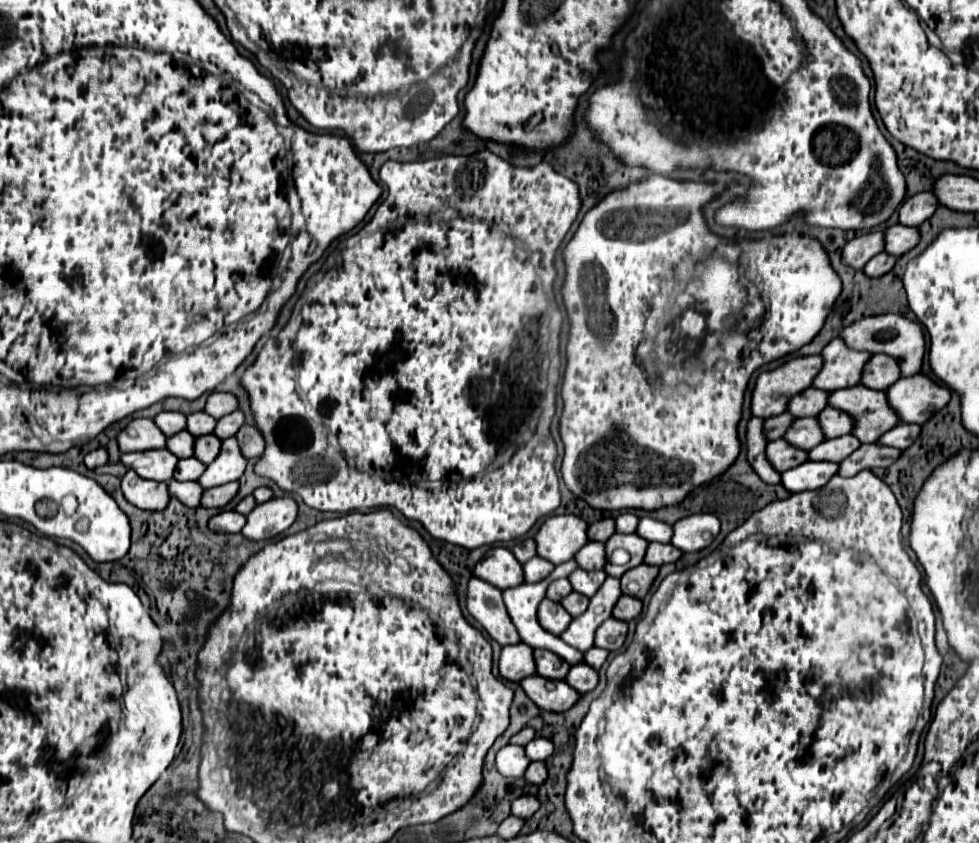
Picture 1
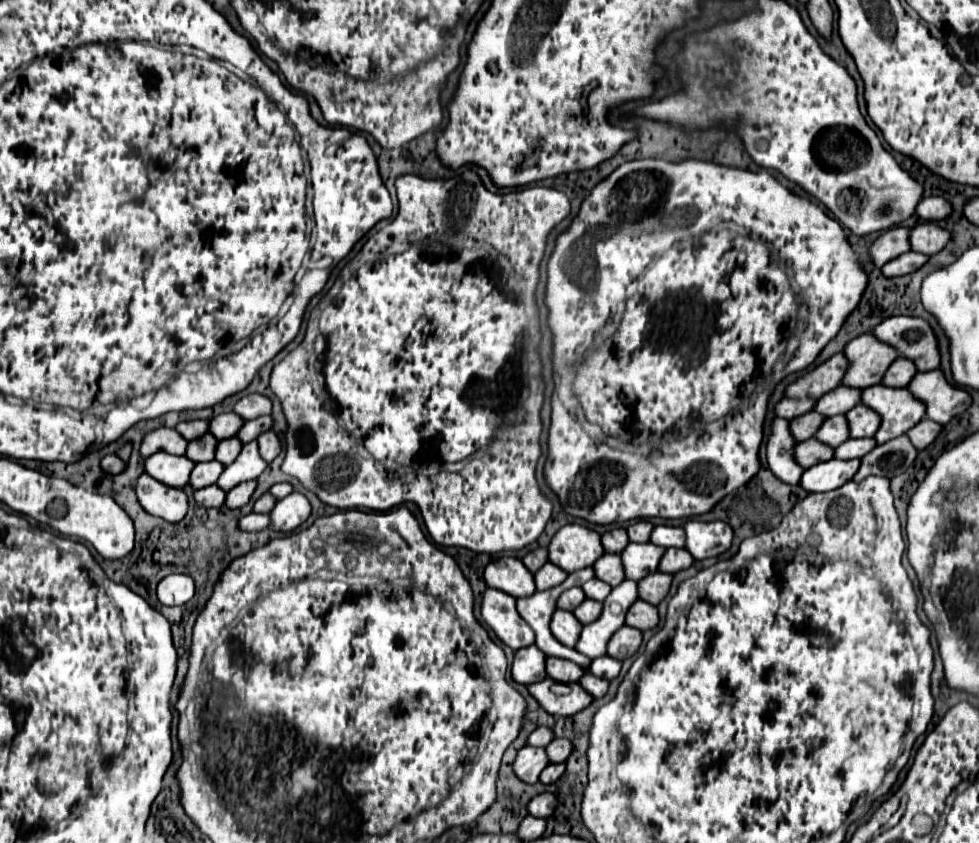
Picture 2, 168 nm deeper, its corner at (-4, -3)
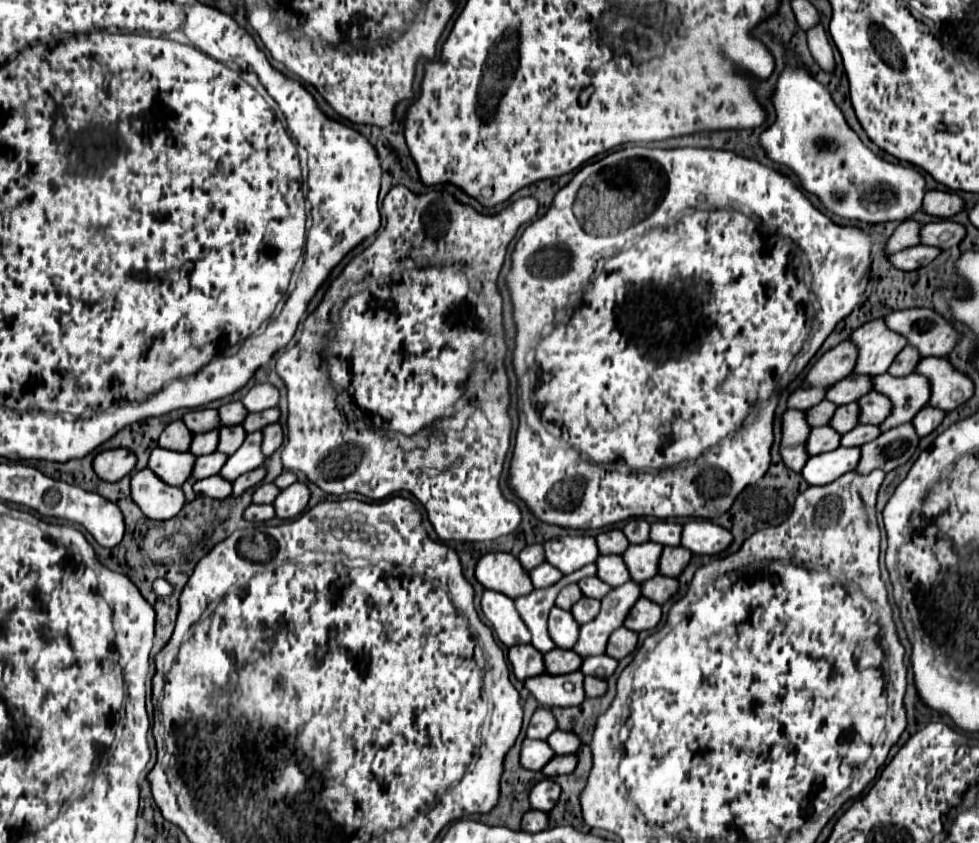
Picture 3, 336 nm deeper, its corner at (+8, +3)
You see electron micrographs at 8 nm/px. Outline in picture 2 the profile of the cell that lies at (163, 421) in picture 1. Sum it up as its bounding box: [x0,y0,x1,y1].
[174,419,208,441]

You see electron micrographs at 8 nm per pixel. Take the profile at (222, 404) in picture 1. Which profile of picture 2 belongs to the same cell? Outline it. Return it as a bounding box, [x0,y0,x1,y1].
[234,393,272,419]

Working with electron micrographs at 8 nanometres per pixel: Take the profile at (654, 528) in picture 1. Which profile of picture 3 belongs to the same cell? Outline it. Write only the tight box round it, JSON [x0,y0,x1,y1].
[650,521,682,545]

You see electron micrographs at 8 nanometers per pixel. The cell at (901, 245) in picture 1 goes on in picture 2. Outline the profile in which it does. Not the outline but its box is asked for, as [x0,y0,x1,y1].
[910,223,950,255]

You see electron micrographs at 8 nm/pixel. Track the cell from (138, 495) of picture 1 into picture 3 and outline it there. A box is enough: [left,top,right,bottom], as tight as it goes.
[132,469,186,521]

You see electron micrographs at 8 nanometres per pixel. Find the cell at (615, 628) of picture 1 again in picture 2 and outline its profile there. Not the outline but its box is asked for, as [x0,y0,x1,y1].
[608,625,642,661]

